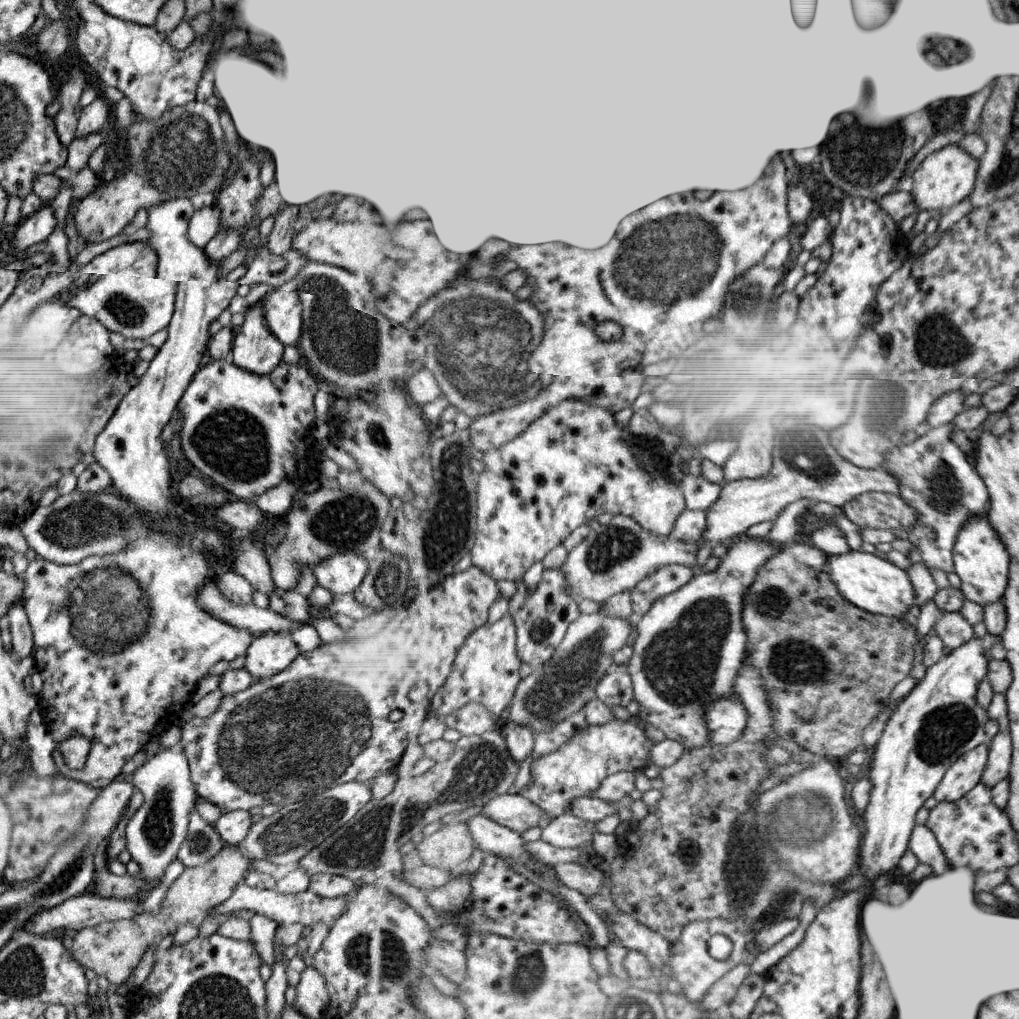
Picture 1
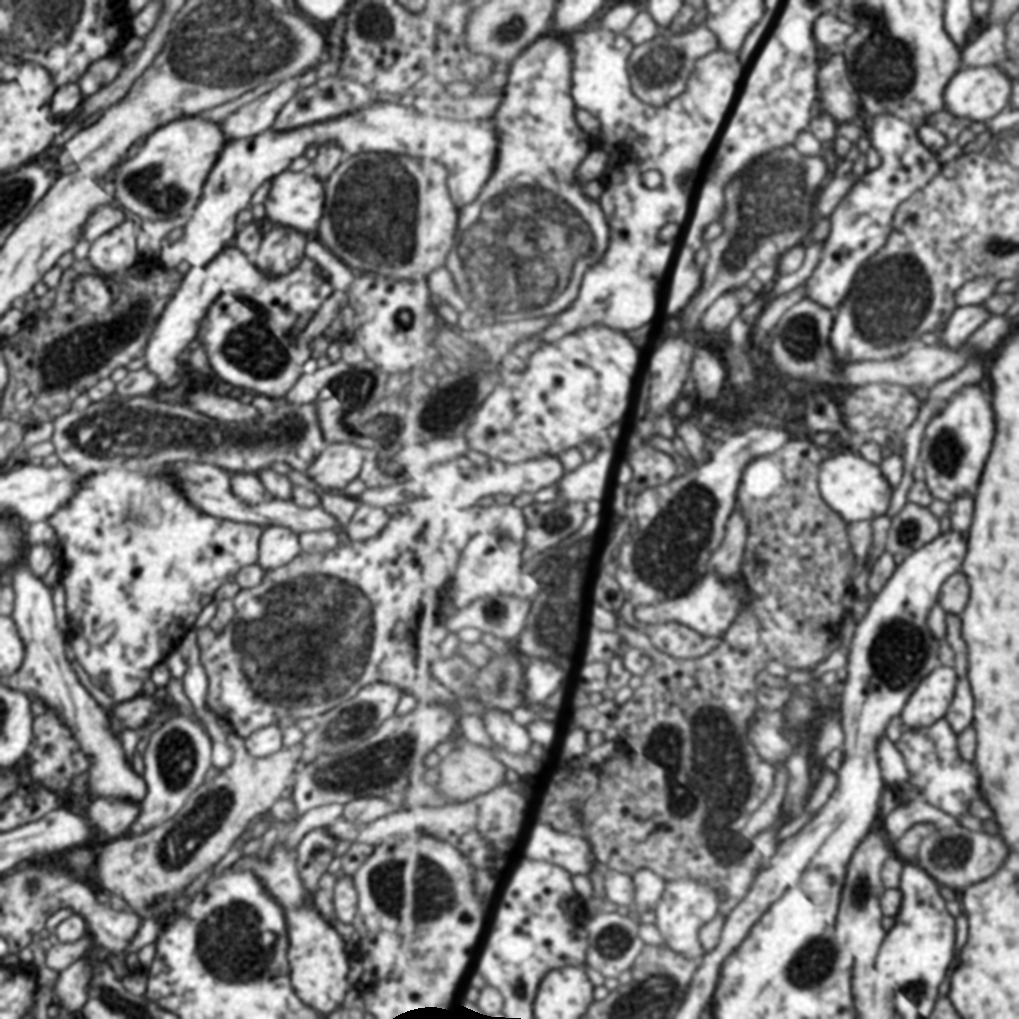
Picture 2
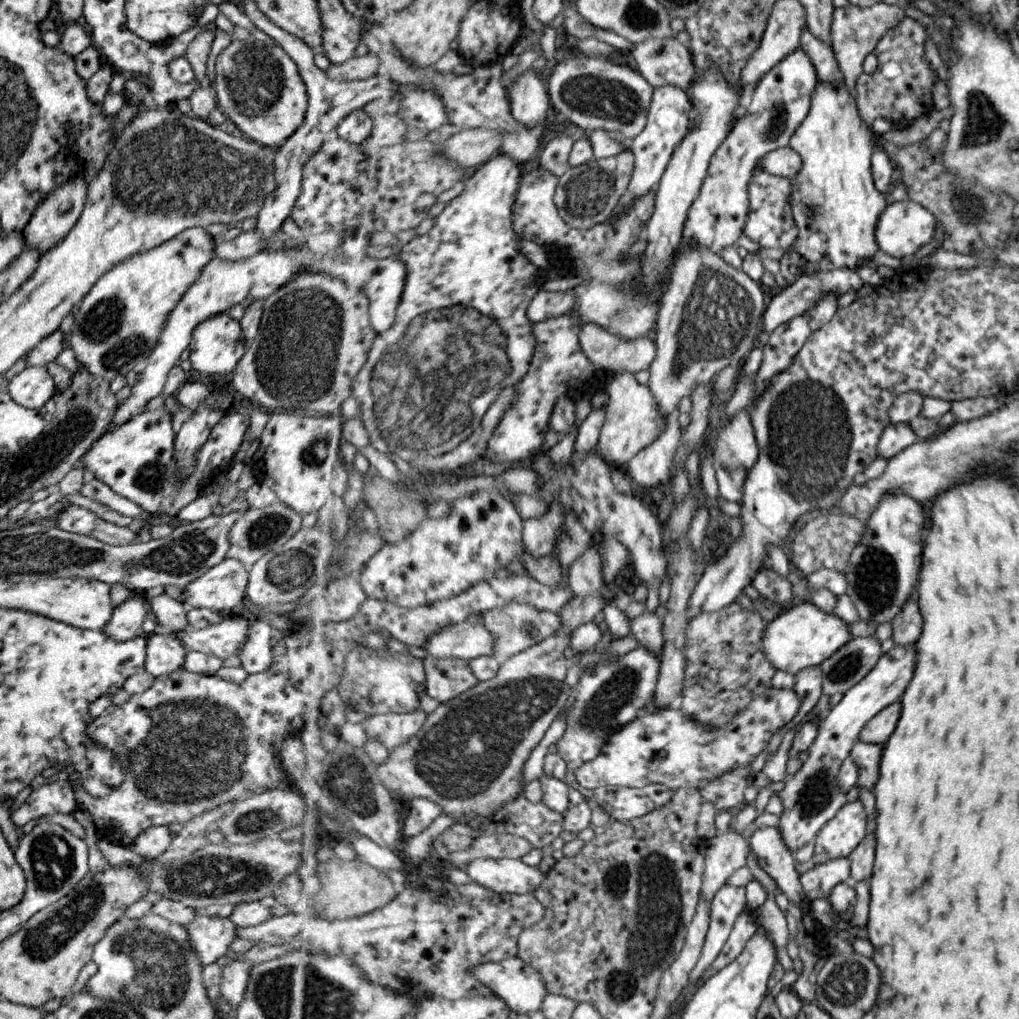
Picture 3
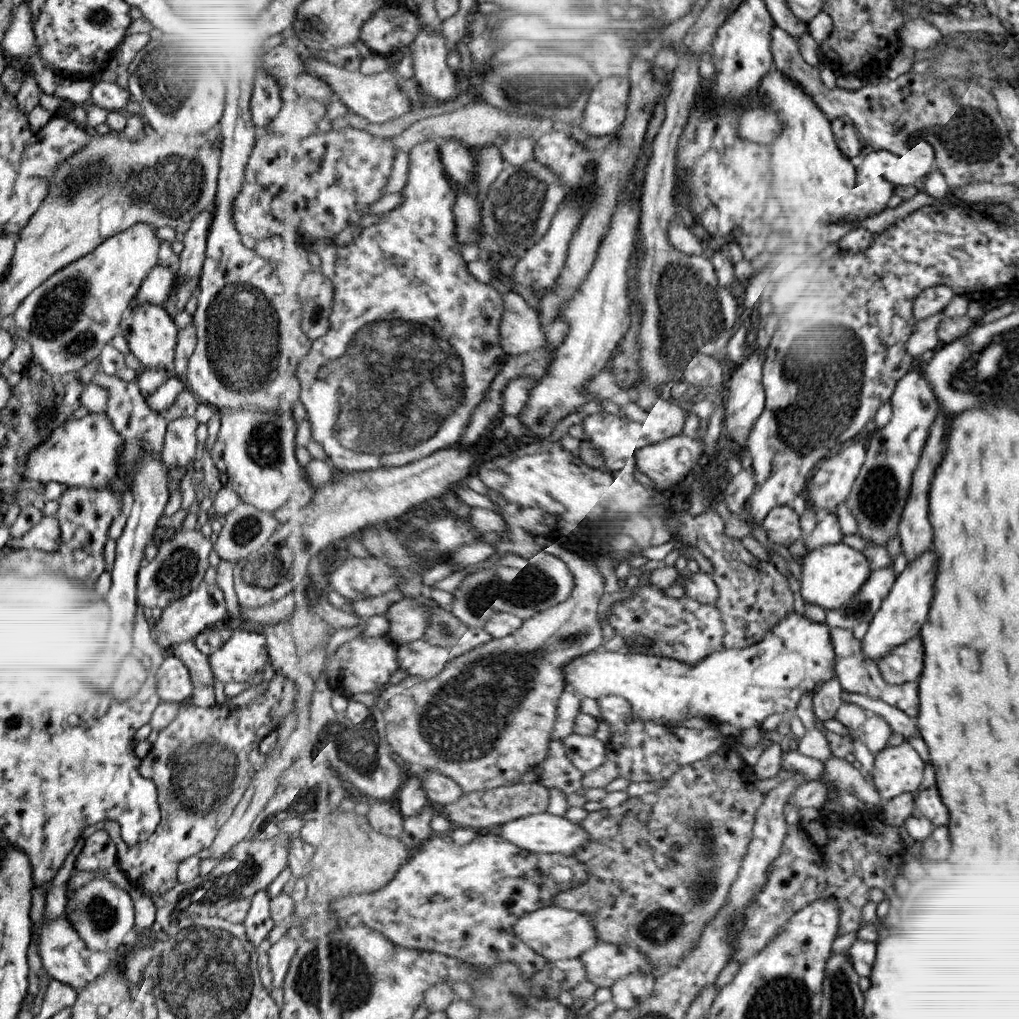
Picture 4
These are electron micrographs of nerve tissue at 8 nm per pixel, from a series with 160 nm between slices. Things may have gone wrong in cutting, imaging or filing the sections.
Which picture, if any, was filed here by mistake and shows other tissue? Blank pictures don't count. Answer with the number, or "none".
none

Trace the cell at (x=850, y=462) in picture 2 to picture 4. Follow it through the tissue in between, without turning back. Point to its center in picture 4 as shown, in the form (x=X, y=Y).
(x=834, y=576)

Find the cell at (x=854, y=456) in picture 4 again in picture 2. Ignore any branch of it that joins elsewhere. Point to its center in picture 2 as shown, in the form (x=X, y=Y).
(x=893, y=407)

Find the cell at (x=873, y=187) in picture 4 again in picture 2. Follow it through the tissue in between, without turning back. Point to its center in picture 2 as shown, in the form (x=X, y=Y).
(x=900, y=60)

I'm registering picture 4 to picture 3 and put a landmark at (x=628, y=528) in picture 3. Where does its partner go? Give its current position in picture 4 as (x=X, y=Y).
(x=647, y=501)

